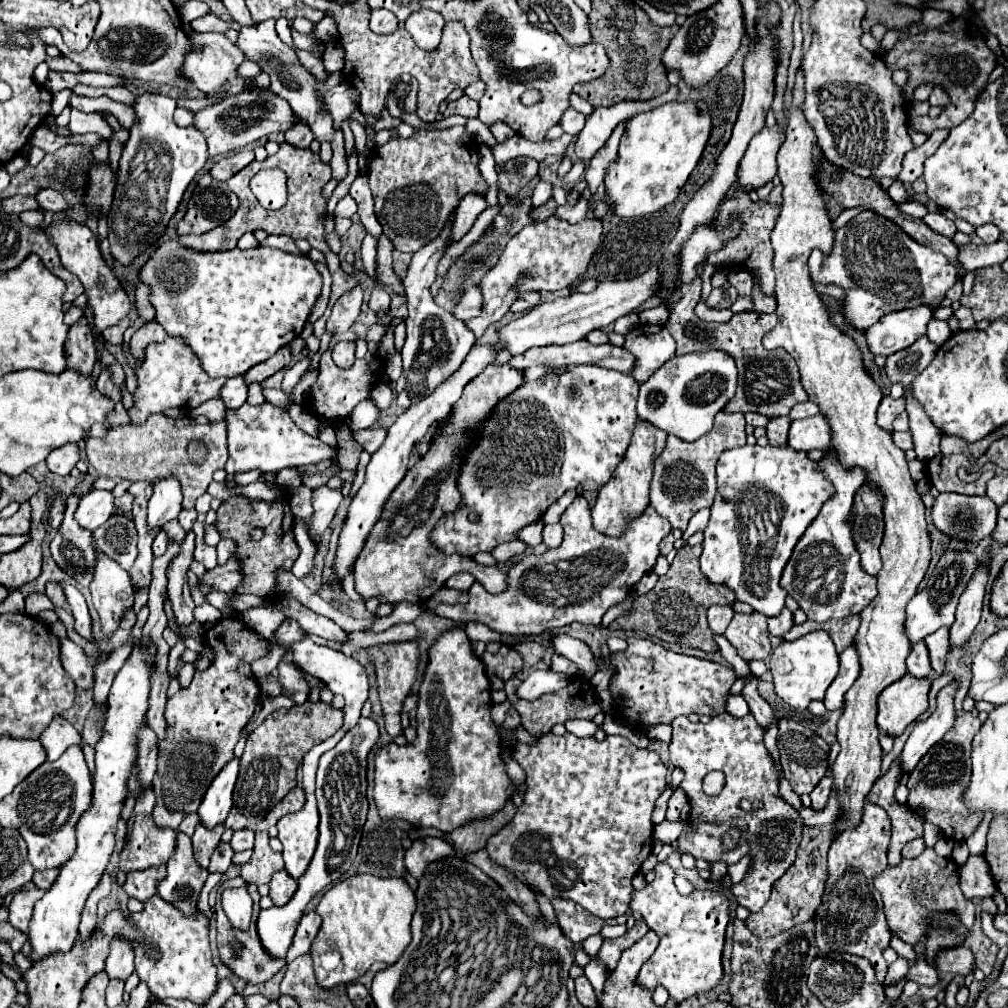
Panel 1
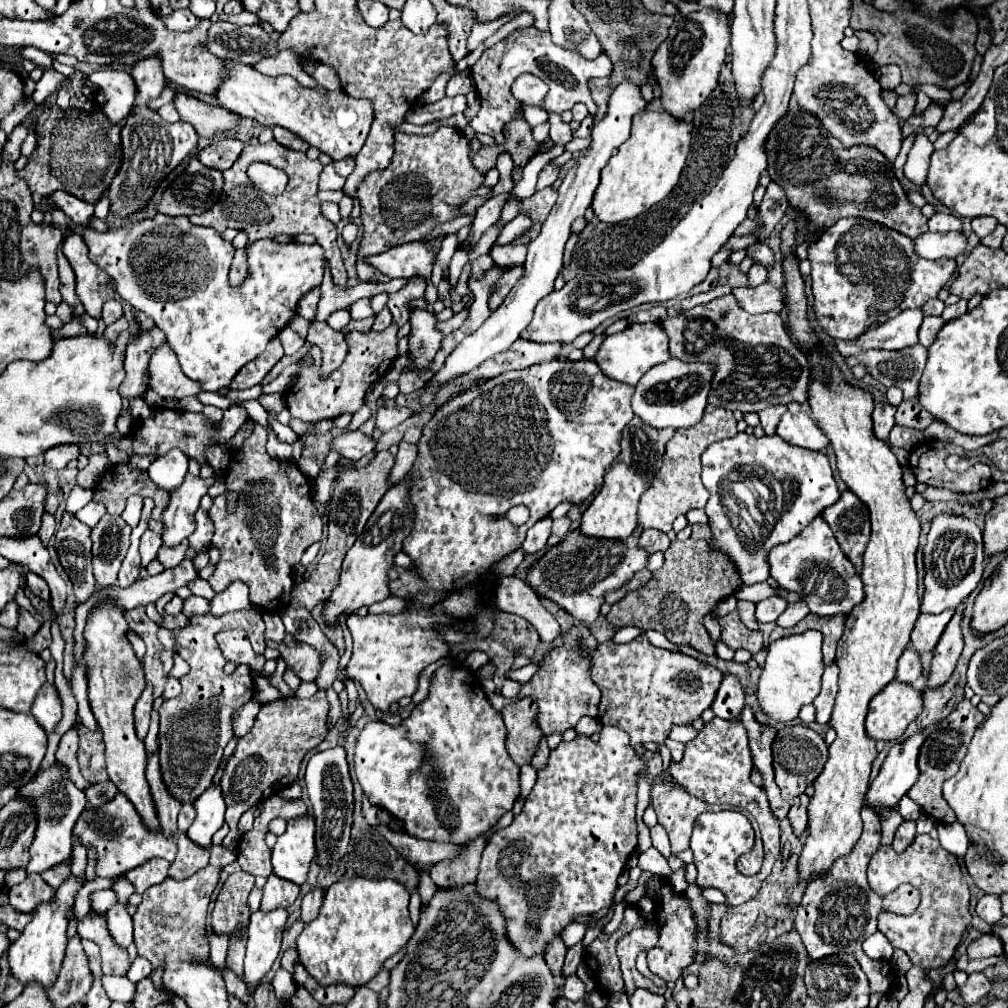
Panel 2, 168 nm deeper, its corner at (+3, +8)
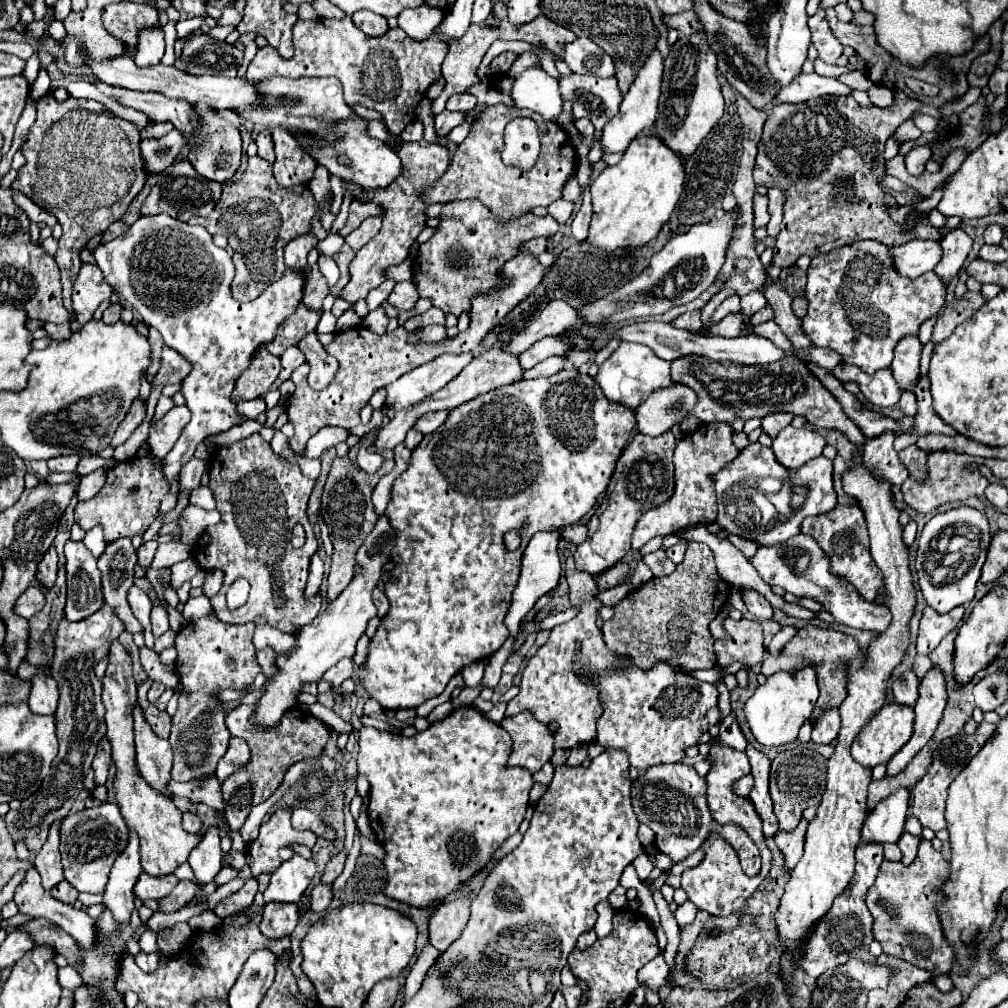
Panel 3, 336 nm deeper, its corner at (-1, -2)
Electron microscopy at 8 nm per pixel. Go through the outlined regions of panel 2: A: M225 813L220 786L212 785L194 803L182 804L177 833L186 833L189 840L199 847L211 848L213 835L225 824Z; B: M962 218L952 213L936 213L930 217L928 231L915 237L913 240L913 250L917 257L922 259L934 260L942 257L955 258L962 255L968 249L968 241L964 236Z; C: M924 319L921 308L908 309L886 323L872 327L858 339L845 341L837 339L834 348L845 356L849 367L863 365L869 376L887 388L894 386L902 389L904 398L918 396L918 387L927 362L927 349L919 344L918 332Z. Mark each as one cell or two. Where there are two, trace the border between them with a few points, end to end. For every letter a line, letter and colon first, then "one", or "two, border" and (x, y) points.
A: two, border (192, 803), (195, 814), (186, 832)
B: two, border (928, 230), (953, 230), (961, 232)
C: two, border (918, 344), (898, 350), (868, 348), (845, 356)

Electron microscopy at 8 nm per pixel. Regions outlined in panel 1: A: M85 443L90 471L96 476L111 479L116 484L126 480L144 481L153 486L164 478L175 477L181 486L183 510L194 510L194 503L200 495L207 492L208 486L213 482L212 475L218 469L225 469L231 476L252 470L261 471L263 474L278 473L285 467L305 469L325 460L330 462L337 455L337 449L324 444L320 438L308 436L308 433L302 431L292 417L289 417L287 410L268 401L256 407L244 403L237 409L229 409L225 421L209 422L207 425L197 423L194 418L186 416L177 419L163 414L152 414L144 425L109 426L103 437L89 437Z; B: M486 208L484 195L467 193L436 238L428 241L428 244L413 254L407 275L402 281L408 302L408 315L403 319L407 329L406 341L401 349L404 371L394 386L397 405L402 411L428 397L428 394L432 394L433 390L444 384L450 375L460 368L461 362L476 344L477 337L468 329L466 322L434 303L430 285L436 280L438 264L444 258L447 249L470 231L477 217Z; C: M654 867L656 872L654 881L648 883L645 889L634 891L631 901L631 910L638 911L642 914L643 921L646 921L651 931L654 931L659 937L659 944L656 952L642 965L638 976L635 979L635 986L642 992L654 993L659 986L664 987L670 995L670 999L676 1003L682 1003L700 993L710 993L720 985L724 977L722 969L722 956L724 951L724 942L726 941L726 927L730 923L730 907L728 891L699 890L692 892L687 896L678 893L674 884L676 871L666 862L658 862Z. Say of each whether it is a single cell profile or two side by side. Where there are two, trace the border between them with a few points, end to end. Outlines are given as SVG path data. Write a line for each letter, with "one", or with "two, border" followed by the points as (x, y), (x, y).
A: two, border (225, 421), (227, 459), (224, 468)
B: two, border (455, 212), (454, 223), (451, 228), (451, 239), (453, 242)
C: one

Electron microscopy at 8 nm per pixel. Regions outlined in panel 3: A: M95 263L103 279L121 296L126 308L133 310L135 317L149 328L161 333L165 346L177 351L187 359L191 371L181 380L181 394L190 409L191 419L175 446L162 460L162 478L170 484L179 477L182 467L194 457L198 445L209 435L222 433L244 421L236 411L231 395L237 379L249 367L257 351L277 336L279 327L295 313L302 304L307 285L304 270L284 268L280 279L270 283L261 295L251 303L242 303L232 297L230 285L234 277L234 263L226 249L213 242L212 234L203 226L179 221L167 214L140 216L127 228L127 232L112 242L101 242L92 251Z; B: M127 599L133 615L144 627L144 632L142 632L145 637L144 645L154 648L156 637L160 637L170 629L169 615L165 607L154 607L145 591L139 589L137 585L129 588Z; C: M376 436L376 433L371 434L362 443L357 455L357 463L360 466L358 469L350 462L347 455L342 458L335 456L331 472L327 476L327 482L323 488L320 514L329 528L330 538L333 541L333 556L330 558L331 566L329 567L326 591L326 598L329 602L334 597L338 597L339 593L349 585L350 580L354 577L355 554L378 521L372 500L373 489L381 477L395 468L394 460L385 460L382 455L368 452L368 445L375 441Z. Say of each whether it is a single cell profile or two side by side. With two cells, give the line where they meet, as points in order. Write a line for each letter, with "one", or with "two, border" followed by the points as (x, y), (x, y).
A: one
B: two, border (154, 607), (150, 611), (149, 622), (151, 632), (155, 637)
C: two, border (385, 460), (374, 473), (367, 473), (359, 468)

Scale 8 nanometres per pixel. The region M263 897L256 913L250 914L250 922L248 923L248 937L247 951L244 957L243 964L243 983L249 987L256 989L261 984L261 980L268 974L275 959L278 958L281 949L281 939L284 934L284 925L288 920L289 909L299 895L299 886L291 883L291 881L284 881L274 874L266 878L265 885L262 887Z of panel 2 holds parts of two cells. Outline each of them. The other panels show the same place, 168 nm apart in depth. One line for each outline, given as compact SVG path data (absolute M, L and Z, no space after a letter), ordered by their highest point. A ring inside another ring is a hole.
M274 874L266 878L265 885L262 887L263 897L259 907L261 912L271 912L274 909L289 909L299 895L299 886L284 881Z
M286 909L250 914L247 951L243 964L243 983L256 989L268 974L281 949L284 925L289 913Z

